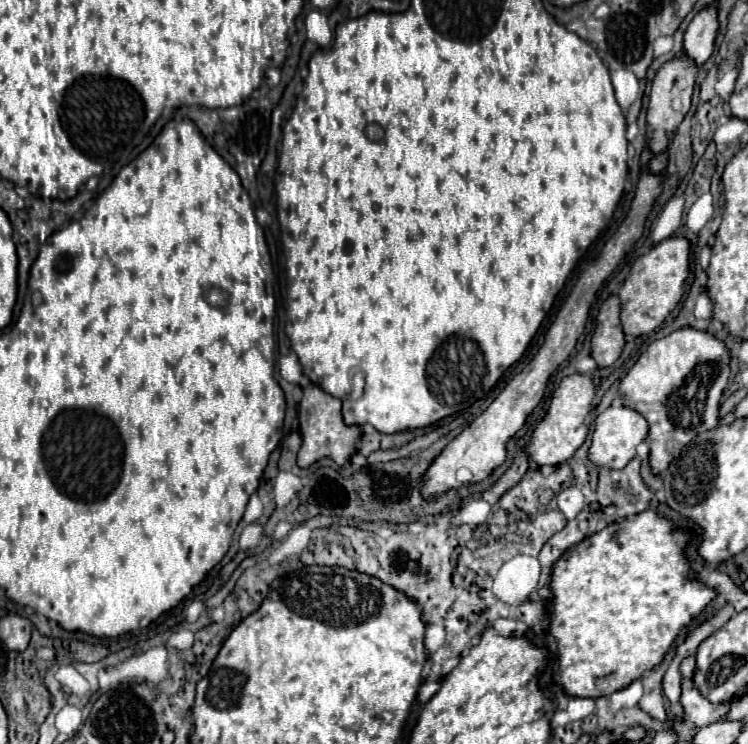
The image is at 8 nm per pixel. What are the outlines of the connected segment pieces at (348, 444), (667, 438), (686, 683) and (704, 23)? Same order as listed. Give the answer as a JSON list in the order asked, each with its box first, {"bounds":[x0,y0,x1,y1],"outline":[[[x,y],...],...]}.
[{"bounds":[297,384,361,468],"outline":[[[307,384],[303,388],[303,398],[299,402],[299,424],[301,424],[301,436],[303,446],[297,456],[297,464],[301,468],[311,466],[319,458],[331,458],[339,466],[343,466],[357,450],[357,442],[361,438],[359,426],[347,426],[341,418],[341,400],[321,390],[317,384]]]},{"bounds":[619,328,729,476],"outline":[[[681,328],[655,340],[619,382],[623,406],[637,410],[649,424],[649,466],[659,476],[675,456],[699,434],[715,428],[719,400],[729,380],[729,352],[707,332]]]},{"bounds":[679,676,727,726],"outline":[[[681,676],[681,698],[679,698],[679,702],[687,714],[687,720],[691,724],[699,724],[699,726],[713,724],[719,720],[719,716],[723,716],[723,712],[727,712],[727,704],[711,704],[693,686],[693,680],[689,680],[685,676]]]},{"bounds":[683,2,719,66],"outline":[[[717,2],[699,10],[695,14],[695,18],[689,22],[683,48],[687,48],[687,52],[691,52],[691,56],[695,56],[695,60],[699,60],[699,66],[705,64],[705,60],[711,56],[717,30],[719,30]]]}]

